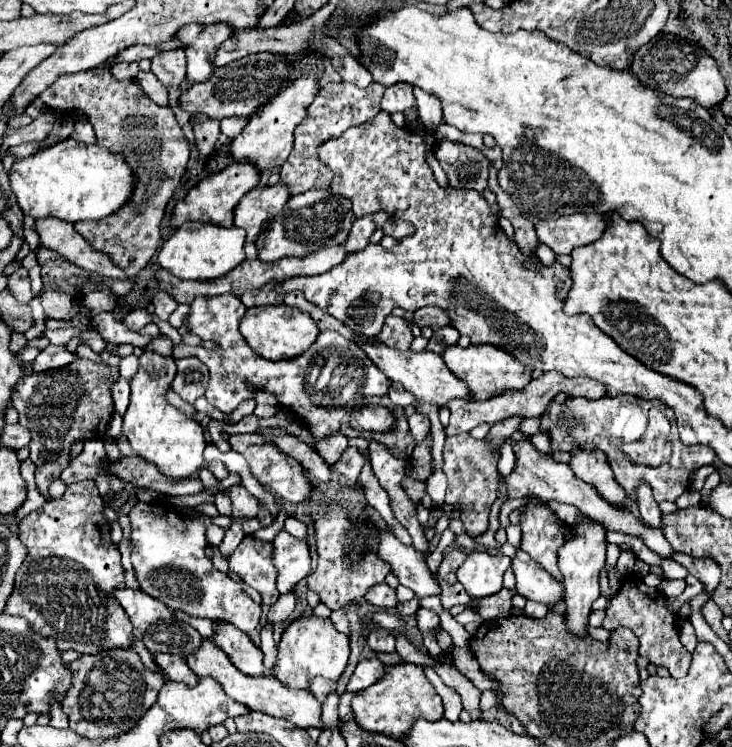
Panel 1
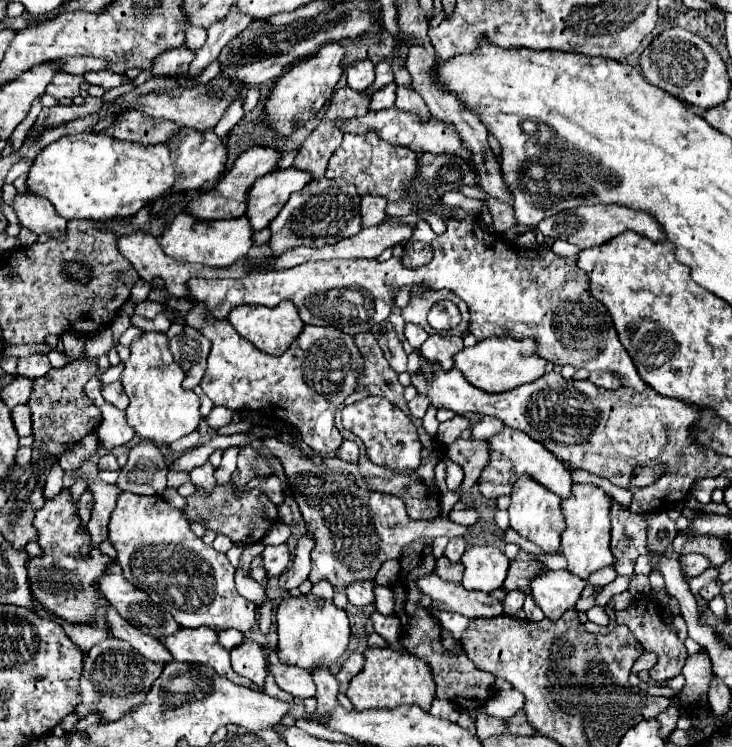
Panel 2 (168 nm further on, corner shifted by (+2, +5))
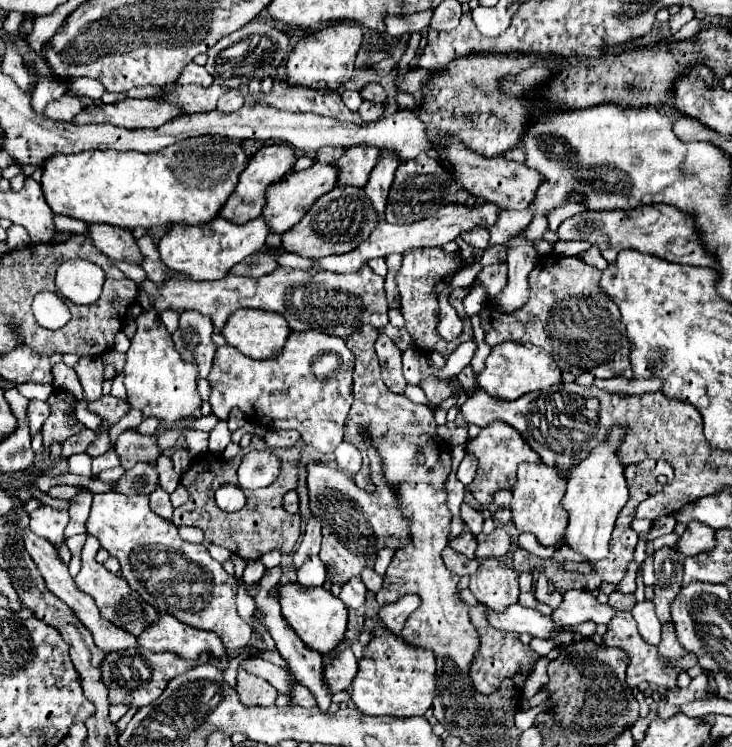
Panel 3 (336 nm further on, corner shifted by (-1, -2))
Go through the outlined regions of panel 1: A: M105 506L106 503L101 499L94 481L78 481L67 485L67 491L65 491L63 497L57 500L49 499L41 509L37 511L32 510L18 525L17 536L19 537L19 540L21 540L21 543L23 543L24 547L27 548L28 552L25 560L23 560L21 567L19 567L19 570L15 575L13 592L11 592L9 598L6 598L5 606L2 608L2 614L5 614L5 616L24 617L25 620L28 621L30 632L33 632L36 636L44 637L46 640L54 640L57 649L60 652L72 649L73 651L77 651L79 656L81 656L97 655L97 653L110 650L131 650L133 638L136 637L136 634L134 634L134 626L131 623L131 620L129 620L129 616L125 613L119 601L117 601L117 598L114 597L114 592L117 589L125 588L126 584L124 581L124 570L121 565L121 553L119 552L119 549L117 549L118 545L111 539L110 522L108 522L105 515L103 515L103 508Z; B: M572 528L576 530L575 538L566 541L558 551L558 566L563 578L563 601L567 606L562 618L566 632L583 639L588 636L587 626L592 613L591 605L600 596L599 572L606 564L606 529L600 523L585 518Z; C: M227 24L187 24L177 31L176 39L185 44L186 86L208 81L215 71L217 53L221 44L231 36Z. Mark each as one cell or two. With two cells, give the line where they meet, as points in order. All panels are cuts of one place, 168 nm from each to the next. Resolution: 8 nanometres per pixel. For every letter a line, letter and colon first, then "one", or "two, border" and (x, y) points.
A: one
B: one
C: one

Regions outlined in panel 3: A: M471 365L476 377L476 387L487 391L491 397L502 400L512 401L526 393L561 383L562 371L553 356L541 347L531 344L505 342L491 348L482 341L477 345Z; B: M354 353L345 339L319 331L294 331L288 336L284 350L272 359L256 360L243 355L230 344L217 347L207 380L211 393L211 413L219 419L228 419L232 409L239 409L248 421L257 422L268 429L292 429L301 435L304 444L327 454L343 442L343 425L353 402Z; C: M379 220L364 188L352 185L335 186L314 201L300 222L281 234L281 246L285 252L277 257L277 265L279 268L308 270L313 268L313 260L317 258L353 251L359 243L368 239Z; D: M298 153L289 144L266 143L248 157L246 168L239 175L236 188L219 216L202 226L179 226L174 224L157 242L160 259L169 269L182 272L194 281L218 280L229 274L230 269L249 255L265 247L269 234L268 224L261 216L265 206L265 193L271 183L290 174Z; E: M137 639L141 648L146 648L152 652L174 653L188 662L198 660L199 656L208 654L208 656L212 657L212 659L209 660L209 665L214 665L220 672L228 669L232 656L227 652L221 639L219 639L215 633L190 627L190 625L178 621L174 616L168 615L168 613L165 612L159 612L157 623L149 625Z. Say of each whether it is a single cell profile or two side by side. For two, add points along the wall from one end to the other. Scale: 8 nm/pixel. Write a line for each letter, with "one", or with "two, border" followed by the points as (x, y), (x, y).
A: two, border (491, 348), (484, 360), (484, 366), (474, 373)
B: one
C: two, border (285, 252), (288, 251), (309, 257), (312, 260)
D: two, border (219, 216), (234, 223), (244, 223), (260, 216)
E: one

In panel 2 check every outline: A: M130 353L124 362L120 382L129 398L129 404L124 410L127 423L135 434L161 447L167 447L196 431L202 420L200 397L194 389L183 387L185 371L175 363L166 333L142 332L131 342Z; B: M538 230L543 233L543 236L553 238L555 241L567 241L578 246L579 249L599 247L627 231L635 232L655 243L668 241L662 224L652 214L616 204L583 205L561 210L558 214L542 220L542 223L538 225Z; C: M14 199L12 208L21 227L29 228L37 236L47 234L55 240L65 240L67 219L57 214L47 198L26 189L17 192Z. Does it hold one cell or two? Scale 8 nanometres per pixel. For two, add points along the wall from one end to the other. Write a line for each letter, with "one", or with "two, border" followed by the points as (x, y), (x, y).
A: one
B: one
C: one

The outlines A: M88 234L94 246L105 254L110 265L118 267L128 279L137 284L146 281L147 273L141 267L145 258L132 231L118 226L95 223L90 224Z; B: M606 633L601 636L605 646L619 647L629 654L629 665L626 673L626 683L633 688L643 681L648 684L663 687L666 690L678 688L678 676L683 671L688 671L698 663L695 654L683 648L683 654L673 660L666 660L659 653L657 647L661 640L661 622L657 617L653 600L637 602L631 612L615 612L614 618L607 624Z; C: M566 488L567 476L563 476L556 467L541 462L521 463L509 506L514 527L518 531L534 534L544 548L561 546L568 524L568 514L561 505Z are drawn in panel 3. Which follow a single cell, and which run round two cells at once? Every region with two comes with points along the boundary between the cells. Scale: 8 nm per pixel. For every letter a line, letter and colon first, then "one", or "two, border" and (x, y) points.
A: two, border (109, 261), (111, 259), (124, 260), (126, 262), (134, 262), (140, 266)
B: two, border (631, 612), (641, 636), (656, 646)
C: one

